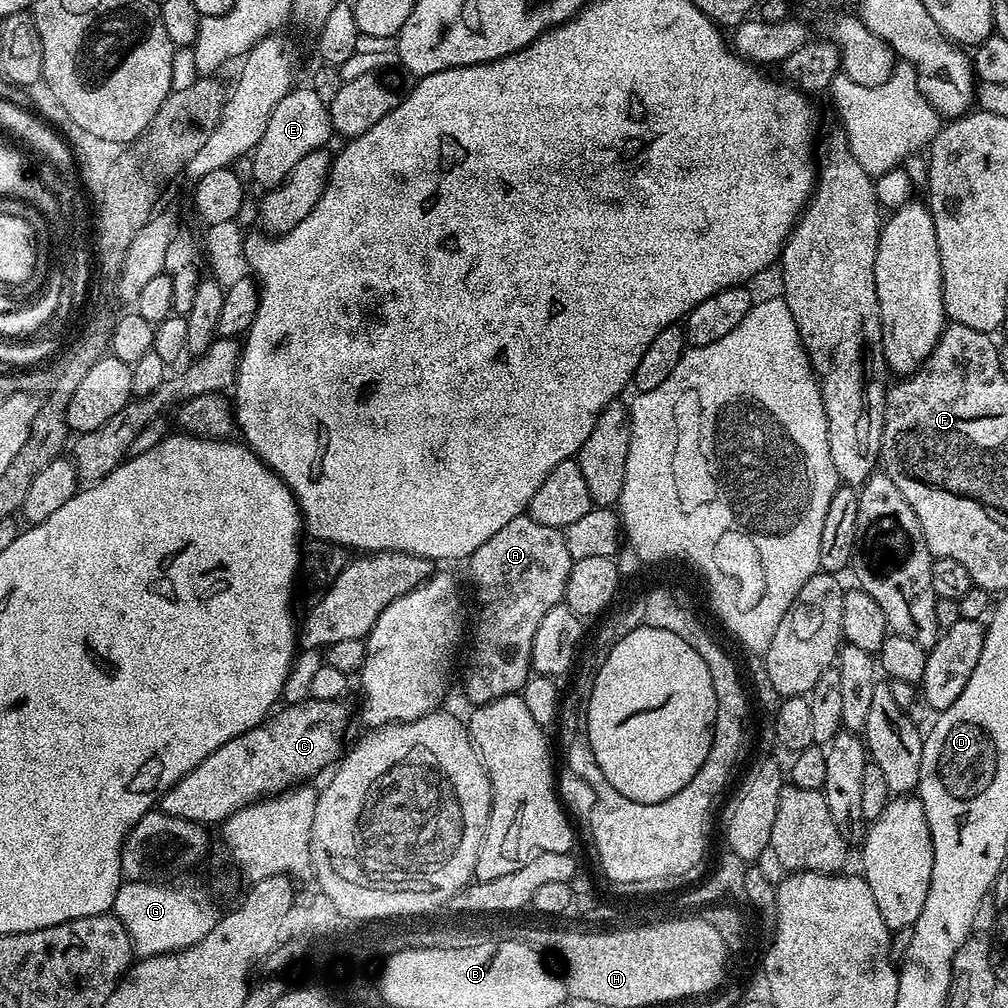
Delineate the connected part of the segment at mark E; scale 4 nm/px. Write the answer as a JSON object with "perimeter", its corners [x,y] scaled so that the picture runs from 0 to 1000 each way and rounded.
{"perimeter":[[[291,86],[282,94],[280,101],[272,105],[272,113],[268,113],[268,121],[264,121],[264,133],[260,133],[254,150],[249,152],[251,177],[259,183],[259,188],[275,187],[299,157],[304,157],[308,149],[322,146],[326,142],[324,139],[330,138],[330,135],[325,104],[315,97],[313,87]]]}

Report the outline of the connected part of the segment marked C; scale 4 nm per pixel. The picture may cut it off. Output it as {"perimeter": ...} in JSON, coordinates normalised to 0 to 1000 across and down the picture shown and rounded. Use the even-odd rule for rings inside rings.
{"perimeter":[[[307,692],[279,701],[265,716],[200,752],[192,764],[165,784],[158,805],[190,817],[218,819],[246,798],[309,775],[309,770],[320,762],[328,763],[338,753],[337,737],[345,722],[345,702],[341,697],[340,693],[319,696]]]}

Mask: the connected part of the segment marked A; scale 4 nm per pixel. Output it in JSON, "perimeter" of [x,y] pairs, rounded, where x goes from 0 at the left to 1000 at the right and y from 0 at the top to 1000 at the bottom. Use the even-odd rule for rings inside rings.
{"perimeter":[[[523,510],[510,514],[506,518],[502,518],[502,522],[498,522],[498,526],[494,526],[494,530],[490,530],[483,538],[478,538],[478,542],[474,542],[474,546],[470,546],[470,550],[464,553],[462,563],[464,563],[464,571],[468,574],[468,583],[472,586],[472,620],[467,620],[466,631],[468,627],[468,640],[464,643],[464,652],[460,655],[460,690],[465,694],[465,699],[481,698],[487,694],[493,694],[499,690],[511,690],[520,682],[520,678],[524,676],[528,667],[528,637],[530,628],[534,625],[538,612],[547,605],[552,599],[557,598],[560,593],[560,585],[562,577],[565,571],[569,557],[565,554],[565,546],[562,546],[562,534],[559,527],[550,522],[538,522],[538,518],[530,518]]]}

